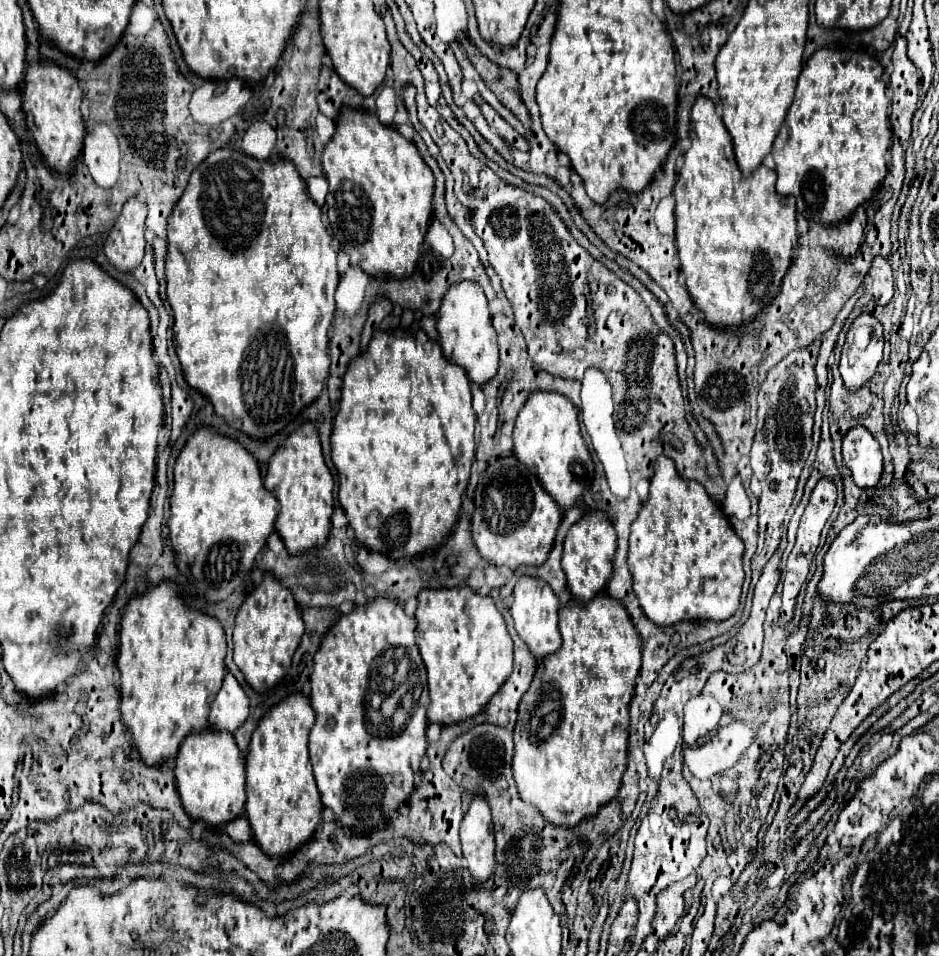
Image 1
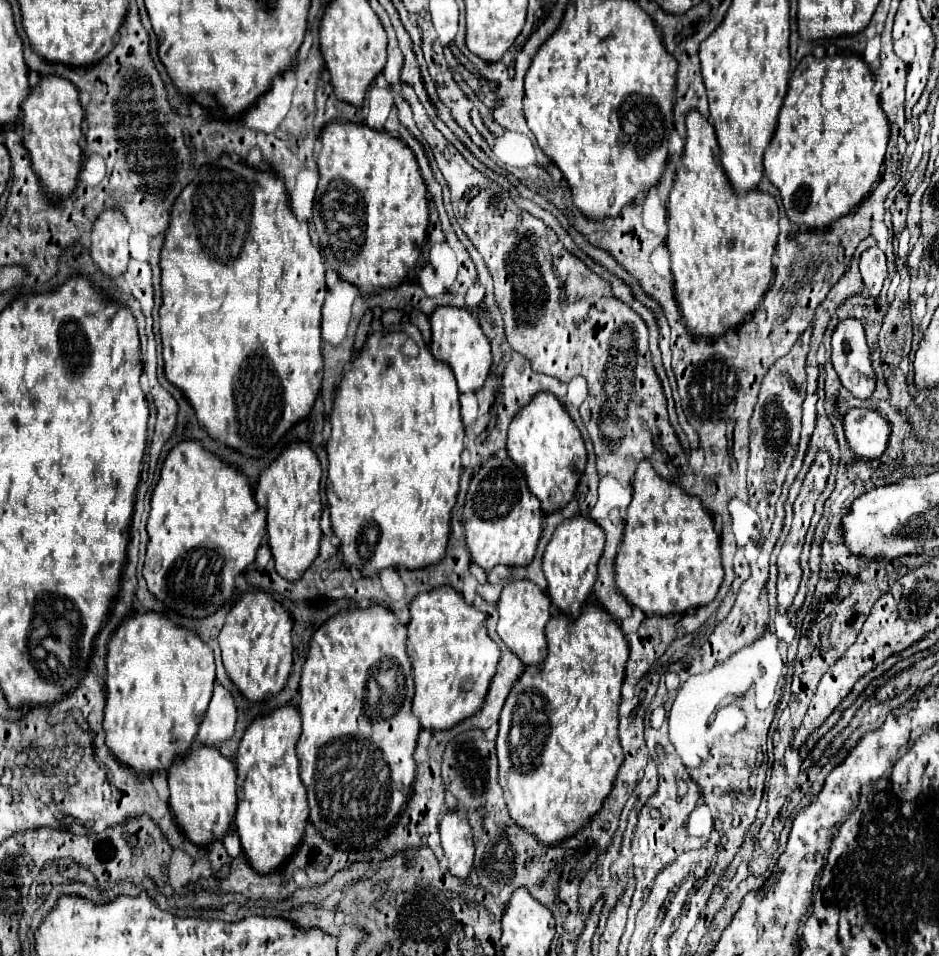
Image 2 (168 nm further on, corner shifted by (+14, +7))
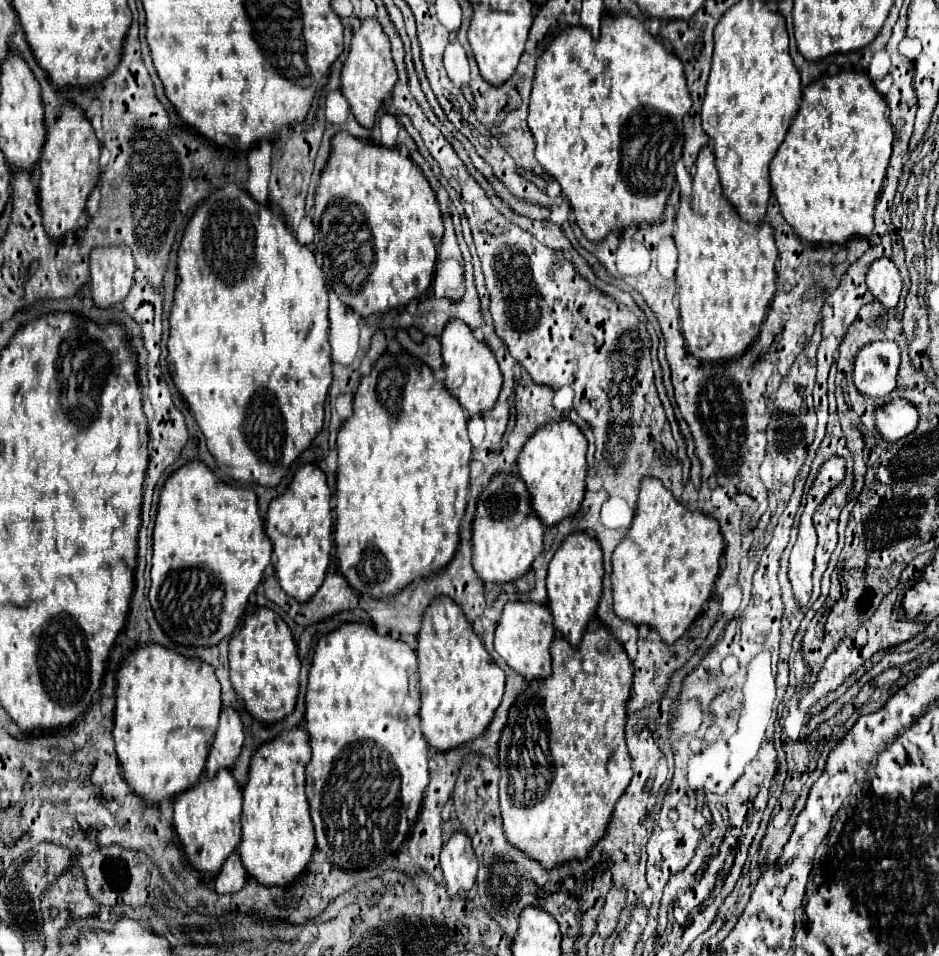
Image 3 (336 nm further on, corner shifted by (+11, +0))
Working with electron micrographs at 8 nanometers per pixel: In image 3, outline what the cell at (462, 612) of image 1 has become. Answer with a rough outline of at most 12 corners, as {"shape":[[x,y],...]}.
{"shape":[[438,597],[418,635],[420,719],[446,753],[480,737],[504,671]]}

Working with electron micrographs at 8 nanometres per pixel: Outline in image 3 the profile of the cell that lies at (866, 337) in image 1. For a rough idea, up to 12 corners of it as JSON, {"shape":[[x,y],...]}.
{"shape":[[896,341],[864,345],[854,363],[862,395],[884,397],[896,387]]}

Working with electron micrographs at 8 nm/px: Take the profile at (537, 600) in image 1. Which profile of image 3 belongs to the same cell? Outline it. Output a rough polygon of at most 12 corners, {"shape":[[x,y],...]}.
{"shape":[[508,601],[494,647],[526,681],[552,673],[548,607]]}

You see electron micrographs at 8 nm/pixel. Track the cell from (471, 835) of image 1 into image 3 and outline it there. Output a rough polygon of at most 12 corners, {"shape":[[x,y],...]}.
{"shape":[[454,833],[440,865],[450,897],[476,883],[478,861],[470,837]]}

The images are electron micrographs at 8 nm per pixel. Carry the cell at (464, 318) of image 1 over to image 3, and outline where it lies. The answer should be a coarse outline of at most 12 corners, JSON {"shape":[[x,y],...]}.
{"shape":[[460,319],[440,335],[444,385],[470,417],[502,389],[494,353]]}

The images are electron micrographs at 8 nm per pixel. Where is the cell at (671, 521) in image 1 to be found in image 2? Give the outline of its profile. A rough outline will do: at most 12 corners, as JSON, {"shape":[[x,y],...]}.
{"shape":[[645,458],[615,584],[645,614],[707,606],[713,516]]}

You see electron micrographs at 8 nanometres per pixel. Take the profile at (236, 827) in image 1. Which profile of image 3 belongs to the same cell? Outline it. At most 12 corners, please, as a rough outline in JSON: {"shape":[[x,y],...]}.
{"shape":[[240,855],[226,859],[214,889],[220,895],[240,891],[248,881]]}

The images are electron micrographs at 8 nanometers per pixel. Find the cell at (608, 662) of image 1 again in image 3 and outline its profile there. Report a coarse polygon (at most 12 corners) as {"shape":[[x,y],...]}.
{"shape":[[606,627],[498,741],[506,839],[586,859],[634,773],[630,659]]}

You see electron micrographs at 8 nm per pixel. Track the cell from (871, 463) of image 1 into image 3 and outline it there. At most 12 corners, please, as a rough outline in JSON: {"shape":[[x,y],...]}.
{"shape":[[894,397],[876,411],[890,443],[916,429],[918,407]]}

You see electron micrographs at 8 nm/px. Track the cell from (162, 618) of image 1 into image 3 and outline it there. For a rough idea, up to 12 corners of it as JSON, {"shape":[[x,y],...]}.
{"shape":[[150,643],[122,663],[114,741],[146,805],[198,783],[212,665]]}

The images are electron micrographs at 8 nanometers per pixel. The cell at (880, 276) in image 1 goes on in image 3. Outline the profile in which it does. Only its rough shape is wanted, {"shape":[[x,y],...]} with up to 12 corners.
{"shape":[[878,259],[866,275],[868,289],[896,307],[902,279],[892,259]]}

